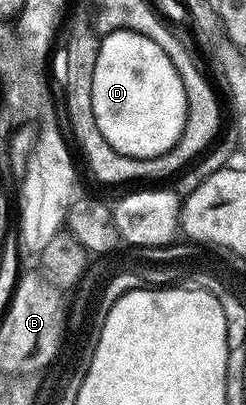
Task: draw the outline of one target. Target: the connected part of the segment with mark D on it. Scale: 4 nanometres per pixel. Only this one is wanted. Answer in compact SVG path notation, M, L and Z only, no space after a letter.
M112 31L98 49L98 61L94 65L94 121L102 129L102 137L110 141L118 153L149 159L169 151L182 137L182 129L188 116L188 98L182 81L163 49L150 37L137 31Z

